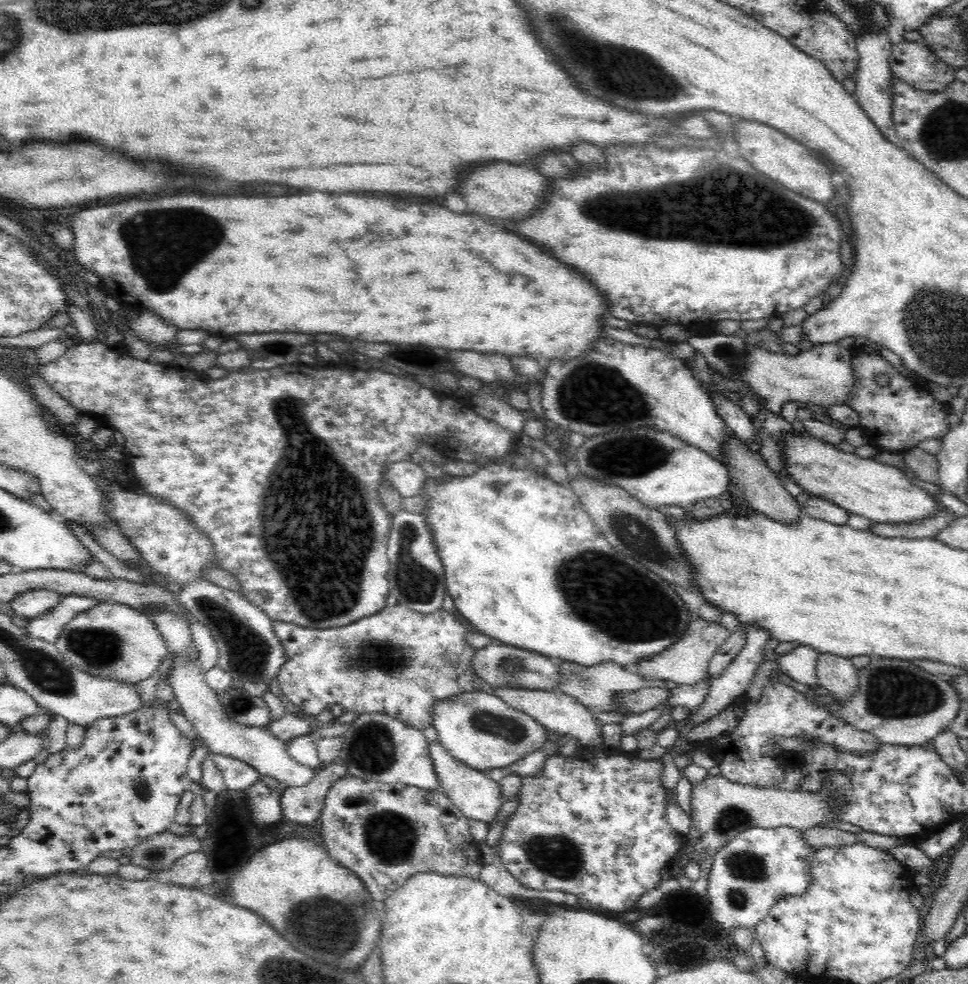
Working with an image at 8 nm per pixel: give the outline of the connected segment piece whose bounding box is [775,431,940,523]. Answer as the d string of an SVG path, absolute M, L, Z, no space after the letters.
M806 431L803 434L780 432L775 436L777 443L784 440L784 452L780 449L780 459L783 467L787 468L788 479L792 479L804 492L811 493L816 497L829 500L833 504L844 508L849 514L862 516L864 519L874 521L874 523L914 523L926 521L935 516L939 510L939 502L924 488L919 488L906 477L904 471L888 464L882 464L872 458L861 458L855 453L844 452L836 445L826 443L821 439L813 437Z

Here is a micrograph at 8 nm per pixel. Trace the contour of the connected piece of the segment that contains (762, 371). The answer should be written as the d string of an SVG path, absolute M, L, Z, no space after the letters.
M837 342L815 345L797 355L778 354L748 345L744 364L734 368L733 372L735 375L740 373L740 380L749 385L765 401L769 412L776 416L780 416L782 406L791 401L822 407L846 405L856 384L851 349Z

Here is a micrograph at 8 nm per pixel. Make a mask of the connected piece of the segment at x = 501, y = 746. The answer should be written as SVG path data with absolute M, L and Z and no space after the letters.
M484 691L465 692L450 696L449 699L438 702L432 713L434 713L432 719L434 719L434 727L437 730L437 740L445 750L466 766L485 773L492 768L510 766L524 756L541 749L546 742L546 736L548 736L547 727L542 726L530 715L509 707L498 695L488 694Z

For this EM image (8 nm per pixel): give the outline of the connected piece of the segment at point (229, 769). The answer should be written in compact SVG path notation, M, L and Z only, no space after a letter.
M216 755L216 767L222 771L227 788L243 791L254 786L260 780L261 774L248 763L230 756Z

